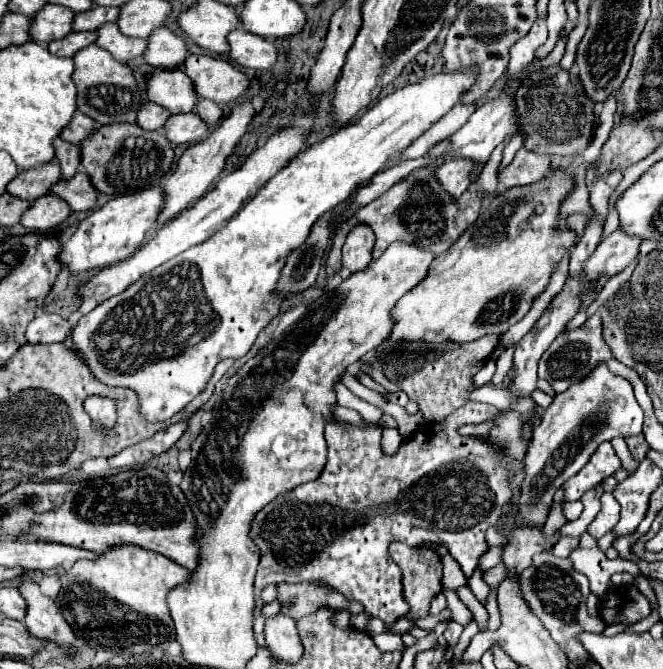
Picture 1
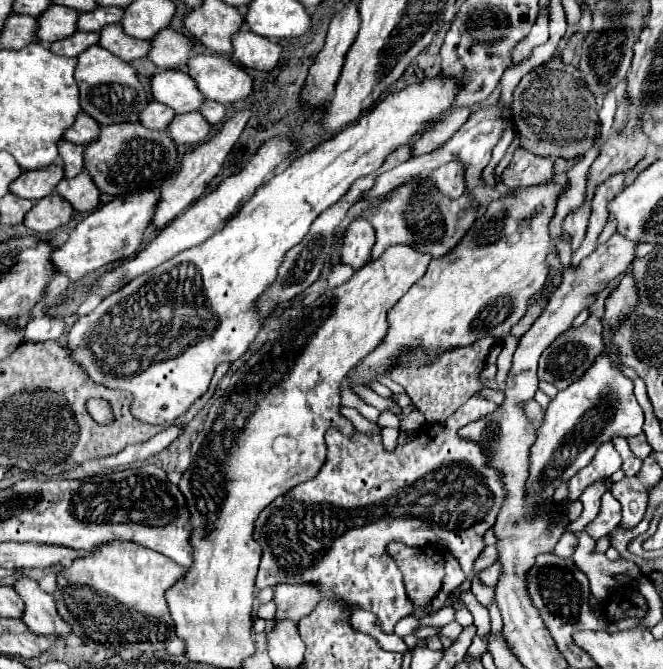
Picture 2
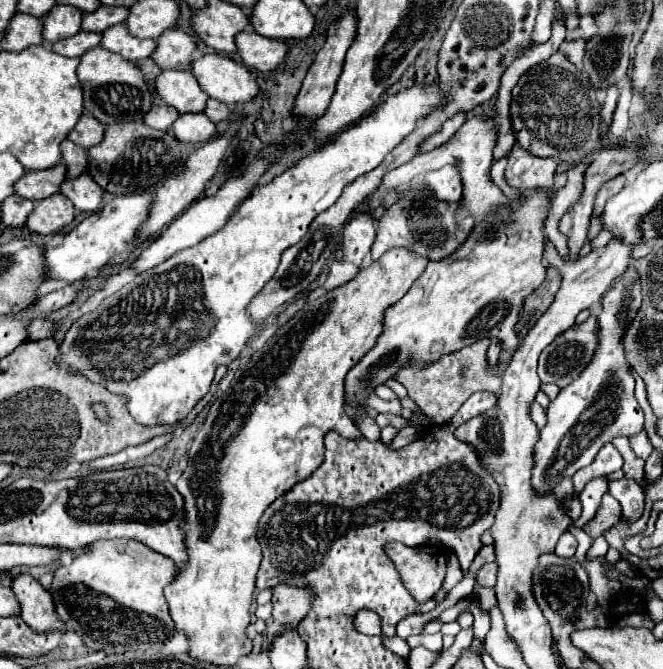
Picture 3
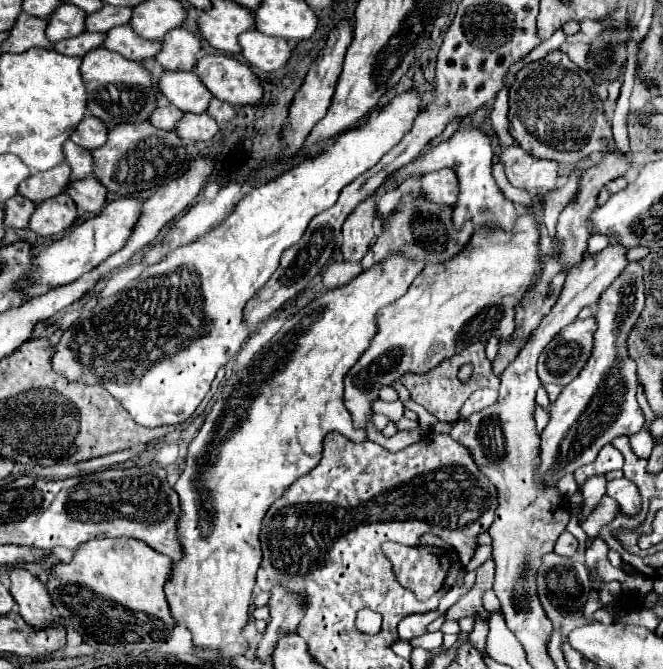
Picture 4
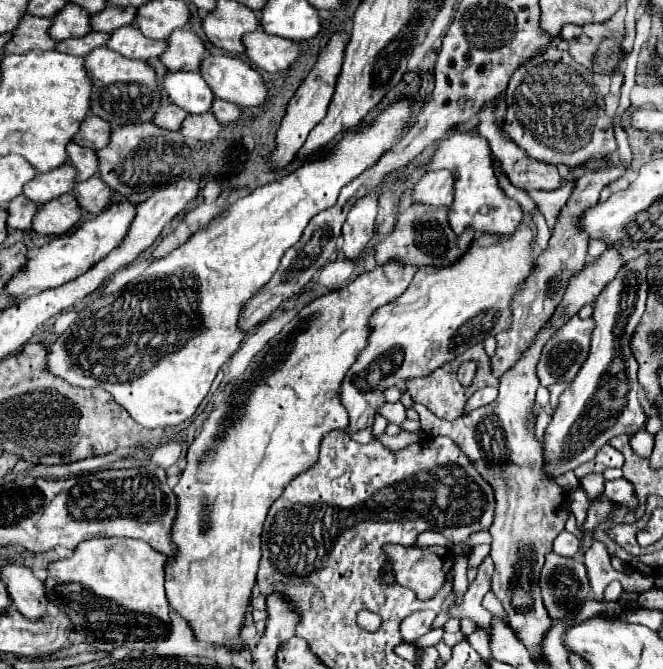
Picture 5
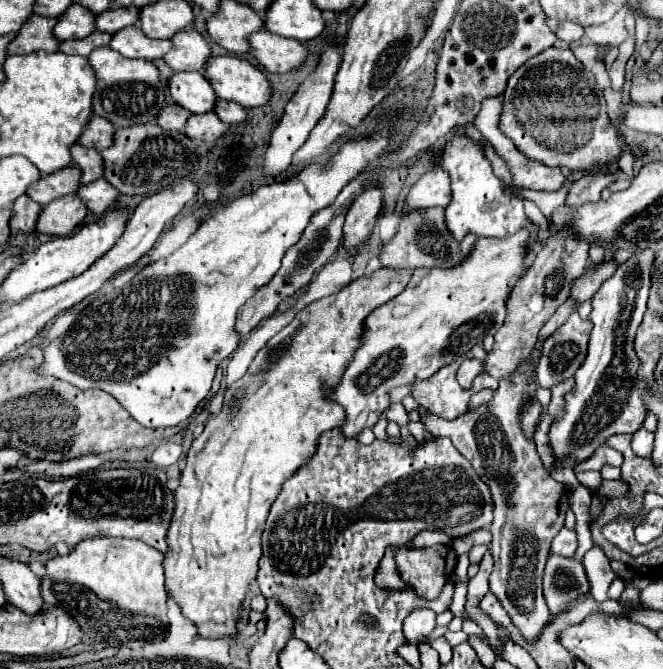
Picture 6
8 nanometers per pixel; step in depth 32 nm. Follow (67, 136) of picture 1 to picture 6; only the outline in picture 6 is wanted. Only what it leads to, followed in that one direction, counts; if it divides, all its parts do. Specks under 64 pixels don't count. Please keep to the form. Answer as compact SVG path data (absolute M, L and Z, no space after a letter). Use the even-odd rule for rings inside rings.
M92 116L88 120L88 126L82 130L78 144L86 146L86 148L96 148L96 150L104 150L112 144L112 124L108 120L104 120L102 116Z

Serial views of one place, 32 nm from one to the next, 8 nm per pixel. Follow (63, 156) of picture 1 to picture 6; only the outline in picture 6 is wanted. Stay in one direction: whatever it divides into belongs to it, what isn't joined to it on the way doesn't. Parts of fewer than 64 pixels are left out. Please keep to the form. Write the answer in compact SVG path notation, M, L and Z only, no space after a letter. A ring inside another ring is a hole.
M74 144L70 148L70 154L72 154L72 162L80 168L82 176L80 176L80 182L86 184L86 182L92 182L96 178L102 176L102 160L100 160L100 152L96 152L94 148L84 148L80 144Z

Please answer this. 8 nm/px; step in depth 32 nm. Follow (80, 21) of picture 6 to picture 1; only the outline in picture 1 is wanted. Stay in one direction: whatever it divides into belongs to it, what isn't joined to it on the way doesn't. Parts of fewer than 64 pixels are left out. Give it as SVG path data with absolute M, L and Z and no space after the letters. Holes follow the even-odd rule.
M44 4L44 8L32 16L32 24L30 24L32 28L28 30L28 34L32 40L36 40L42 46L52 40L64 38L72 30L70 28L72 16L74 12L64 6Z

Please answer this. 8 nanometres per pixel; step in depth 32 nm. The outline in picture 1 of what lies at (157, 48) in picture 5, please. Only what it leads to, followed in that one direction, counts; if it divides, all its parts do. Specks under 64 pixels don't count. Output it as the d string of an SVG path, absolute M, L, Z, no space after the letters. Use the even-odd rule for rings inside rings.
M102 24L96 30L96 44L104 50L108 50L112 56L116 56L118 62L130 62L138 56L142 56L146 48L146 40L140 38L128 38L120 34L116 24Z

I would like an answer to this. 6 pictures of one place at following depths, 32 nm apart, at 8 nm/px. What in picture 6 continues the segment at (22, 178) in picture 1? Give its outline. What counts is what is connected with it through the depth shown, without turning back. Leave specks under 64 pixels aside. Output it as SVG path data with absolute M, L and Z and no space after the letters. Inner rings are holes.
M66 166L52 174L40 176L36 182L32 182L28 186L26 194L40 206L46 206L48 202L52 202L60 196L76 192L76 188L80 186L78 178L80 178L80 170L76 166Z

